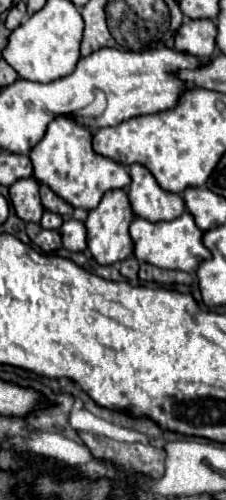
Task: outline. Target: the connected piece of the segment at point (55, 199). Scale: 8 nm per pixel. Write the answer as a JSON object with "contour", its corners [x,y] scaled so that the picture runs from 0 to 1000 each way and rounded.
{"contour":[[[181,368],[181,404],[190,404],[199,420],[243,424],[243,428],[270,428],[279,436],[314,432],[314,424],[323,424],[323,412],[305,412],[288,400],[270,400],[270,396],[261,396],[217,372],[199,372],[199,368]]]}

